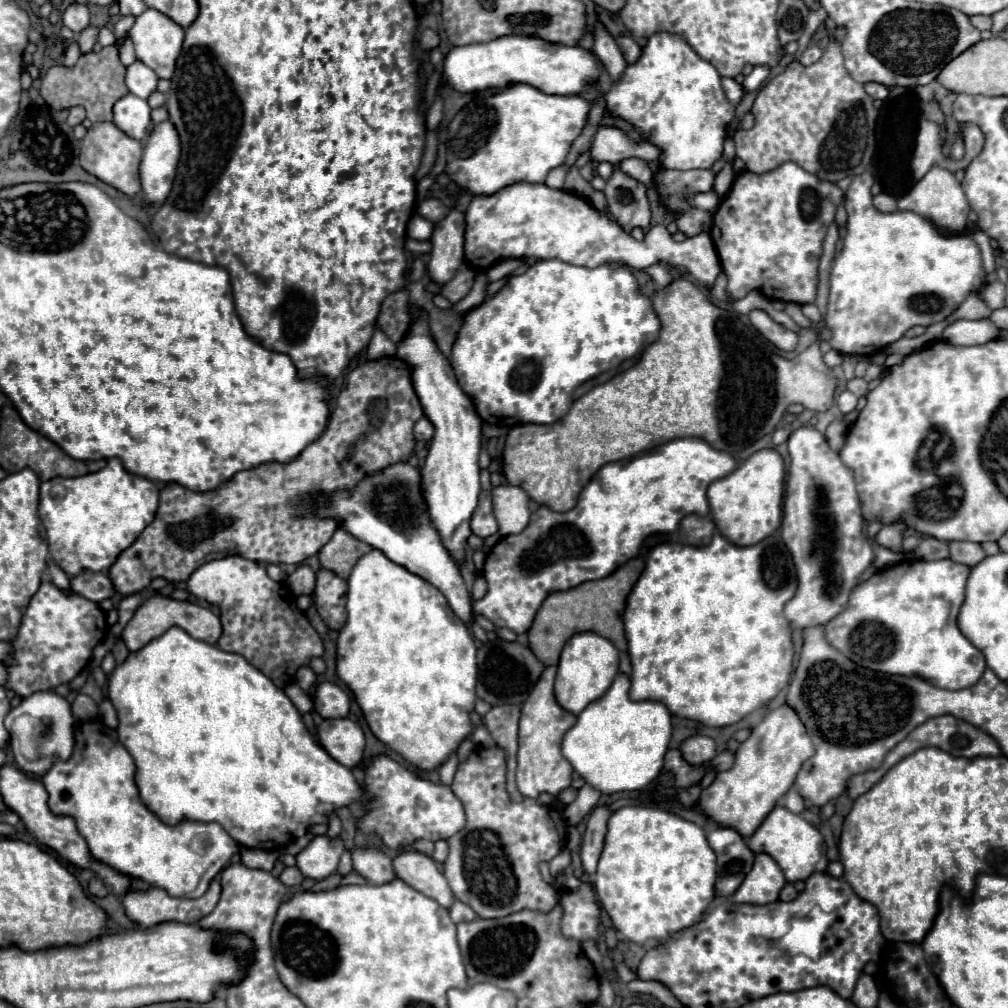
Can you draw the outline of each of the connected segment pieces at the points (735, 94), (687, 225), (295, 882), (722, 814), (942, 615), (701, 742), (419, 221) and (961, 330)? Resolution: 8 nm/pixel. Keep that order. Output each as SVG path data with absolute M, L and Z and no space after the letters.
M722 78L722 88L724 88L724 94L726 94L726 98L728 98L730 104L738 106L738 104L742 102L742 98L744 98L744 88L742 88L742 84L738 84L734 78Z
M696 210L696 212L692 212L692 216L680 216L680 220L676 220L676 224L678 224L680 232L684 232L686 236L696 236L700 232L700 228L704 228L704 224L710 226L710 220L712 220L712 214Z
M286 868L282 874L280 874L280 882L286 884L286 886L300 886L304 882L304 876L298 868Z
M782 704L770 710L764 720L752 728L750 738L742 742L736 752L734 766L716 776L712 786L702 792L698 806L716 824L732 824L732 828L744 832L744 838L748 838L762 824L764 816L778 804L778 800L790 790L800 764L812 758L812 752L812 740L798 712L790 704Z
M906 560L898 566L880 570L870 580L856 586L850 594L848 608L826 624L826 640L832 648L840 650L854 664L860 664L868 670L884 674L920 676L930 684L946 690L970 688L984 674L986 658L958 628L958 612L964 604L968 576L970 568L952 560Z
M692 736L682 742L680 752L690 764L704 764L716 756L716 744L708 736Z
M414 214L412 220L408 222L408 236L414 240L428 240L430 238L430 222L424 220L422 216Z
M958 320L944 330L944 340L954 346L986 344L998 336L998 328L990 320Z

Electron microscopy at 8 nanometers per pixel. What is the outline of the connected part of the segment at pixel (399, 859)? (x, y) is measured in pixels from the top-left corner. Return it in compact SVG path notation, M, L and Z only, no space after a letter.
M406 850L394 858L394 868L396 868L396 876L400 880L410 884L418 892L426 894L428 898L436 900L442 908L450 910L450 906L454 902L452 890L448 888L448 882L444 878L442 870L430 856Z

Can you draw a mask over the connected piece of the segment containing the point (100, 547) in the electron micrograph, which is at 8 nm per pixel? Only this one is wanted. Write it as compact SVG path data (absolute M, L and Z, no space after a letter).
M118 458L108 460L108 464L86 476L76 478L52 478L42 482L40 486L40 518L48 532L48 548L52 562L58 564L60 570L72 580L76 578L82 568L90 572L104 572L116 562L116 558L140 536L140 532L154 520L158 510L158 486L142 476L132 476L124 470Z

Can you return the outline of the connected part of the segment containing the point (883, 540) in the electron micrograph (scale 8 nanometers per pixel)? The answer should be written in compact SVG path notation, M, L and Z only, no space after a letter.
M892 522L888 526L884 526L878 534L876 534L876 542L884 548L890 548L894 552L902 552L902 536L906 532L906 524L902 522Z

